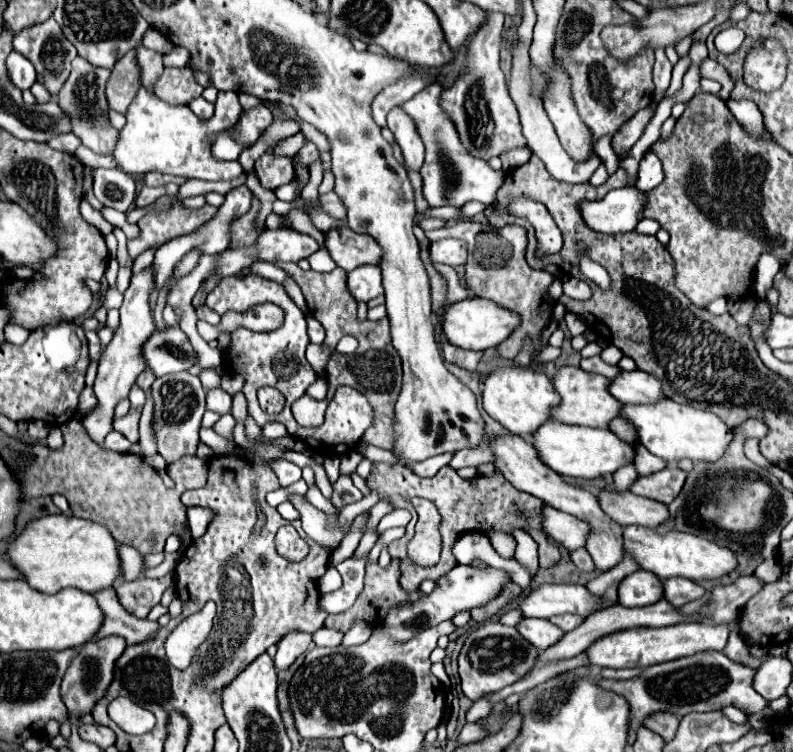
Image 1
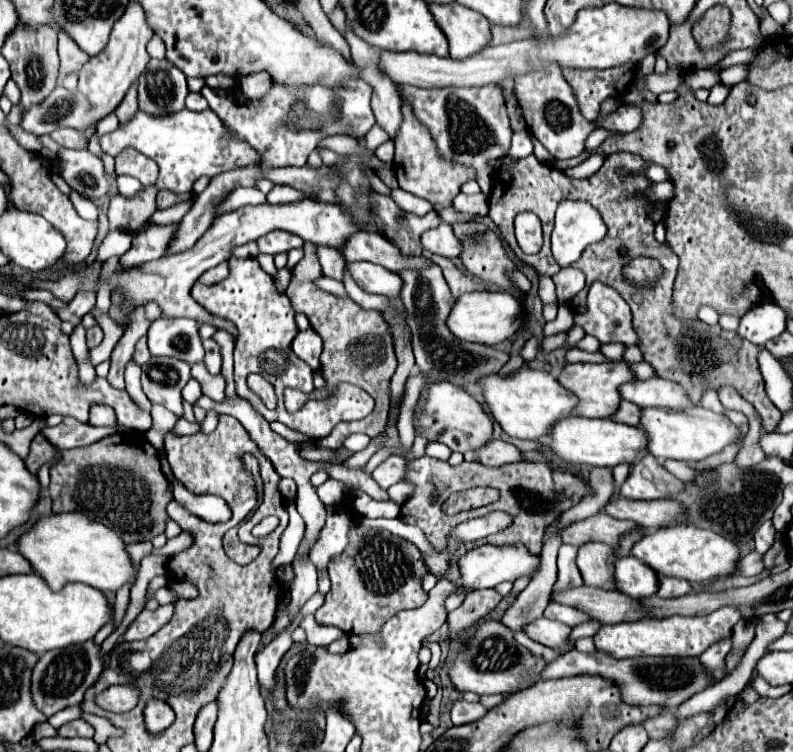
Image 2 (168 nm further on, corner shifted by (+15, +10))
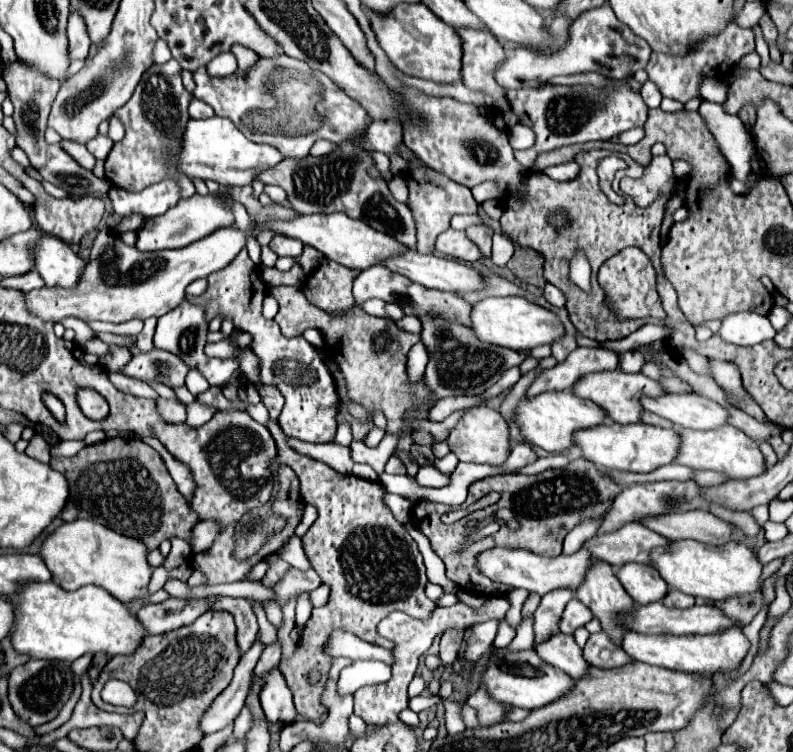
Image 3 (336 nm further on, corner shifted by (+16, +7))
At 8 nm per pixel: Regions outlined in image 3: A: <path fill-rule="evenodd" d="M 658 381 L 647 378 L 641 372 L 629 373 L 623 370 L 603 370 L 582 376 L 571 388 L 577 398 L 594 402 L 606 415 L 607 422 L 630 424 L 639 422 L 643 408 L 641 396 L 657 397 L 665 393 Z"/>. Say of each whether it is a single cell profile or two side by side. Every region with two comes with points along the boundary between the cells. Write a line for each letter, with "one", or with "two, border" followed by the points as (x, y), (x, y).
A: one

